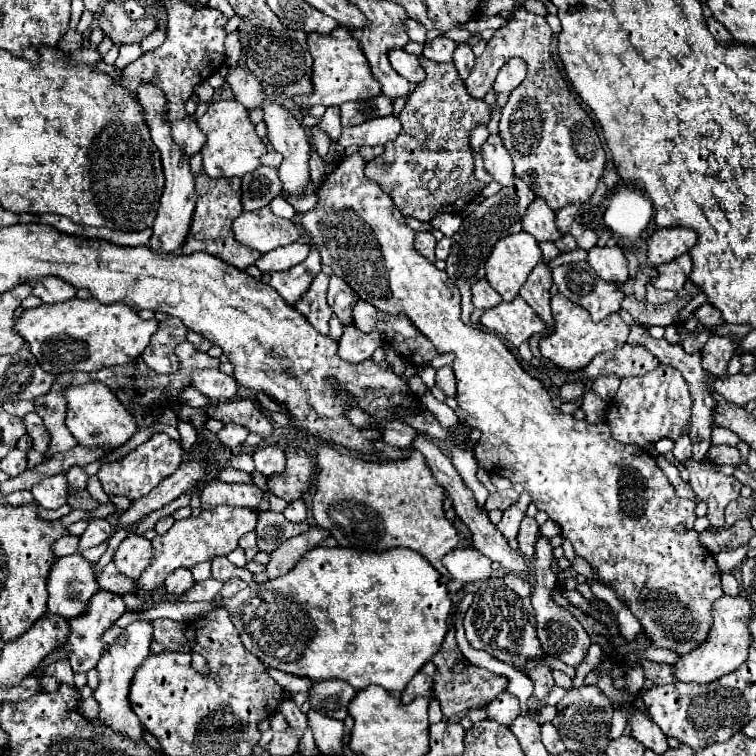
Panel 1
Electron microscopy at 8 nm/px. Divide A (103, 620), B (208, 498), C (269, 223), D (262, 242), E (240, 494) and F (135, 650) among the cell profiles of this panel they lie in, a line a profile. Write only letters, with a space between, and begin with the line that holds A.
A
B E
C D
F

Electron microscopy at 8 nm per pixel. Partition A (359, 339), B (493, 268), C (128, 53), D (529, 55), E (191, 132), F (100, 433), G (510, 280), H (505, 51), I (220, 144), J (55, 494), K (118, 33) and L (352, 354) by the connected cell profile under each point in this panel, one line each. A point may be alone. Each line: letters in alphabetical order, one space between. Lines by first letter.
A L
B G
C
D H
E
F
I
J
K

